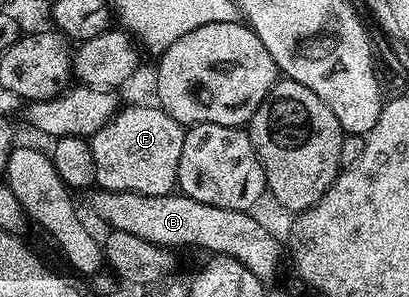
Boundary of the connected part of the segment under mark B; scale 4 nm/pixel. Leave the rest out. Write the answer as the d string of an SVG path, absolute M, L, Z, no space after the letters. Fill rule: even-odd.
M95 189L90 192L91 195L91 211L103 223L108 223L107 227L110 230L125 230L126 233L131 233L136 237L141 237L145 241L153 242L157 246L163 246L172 249L180 249L179 247L204 247L205 250L211 251L207 253L214 253L215 255L227 255L231 259L241 261L241 265L245 265L245 269L249 269L249 273L253 273L253 277L264 281L270 281L279 271L279 262L285 259L285 251L279 248L279 239L267 227L262 227L257 220L254 219L254 214L246 211L234 211L233 209L221 209L217 205L205 205L201 201L193 201L189 196L182 193L172 193L169 195L158 195L157 197L149 197L141 193L125 193L124 191L104 191L102 189Z

